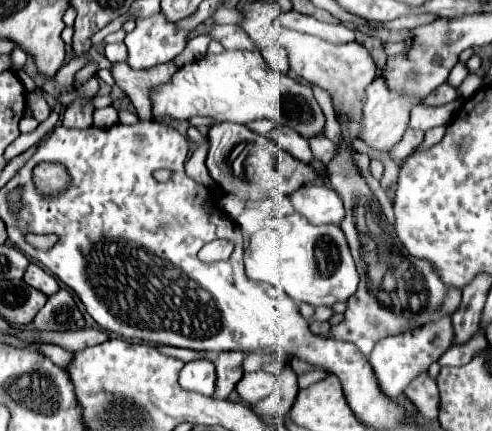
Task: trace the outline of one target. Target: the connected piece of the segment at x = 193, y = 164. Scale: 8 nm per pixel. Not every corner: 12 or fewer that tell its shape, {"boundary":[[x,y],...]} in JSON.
{"boundary":[[188,128],[188,138],[196,142],[186,174],[212,188],[214,180],[206,170],[208,140],[200,130]]}

